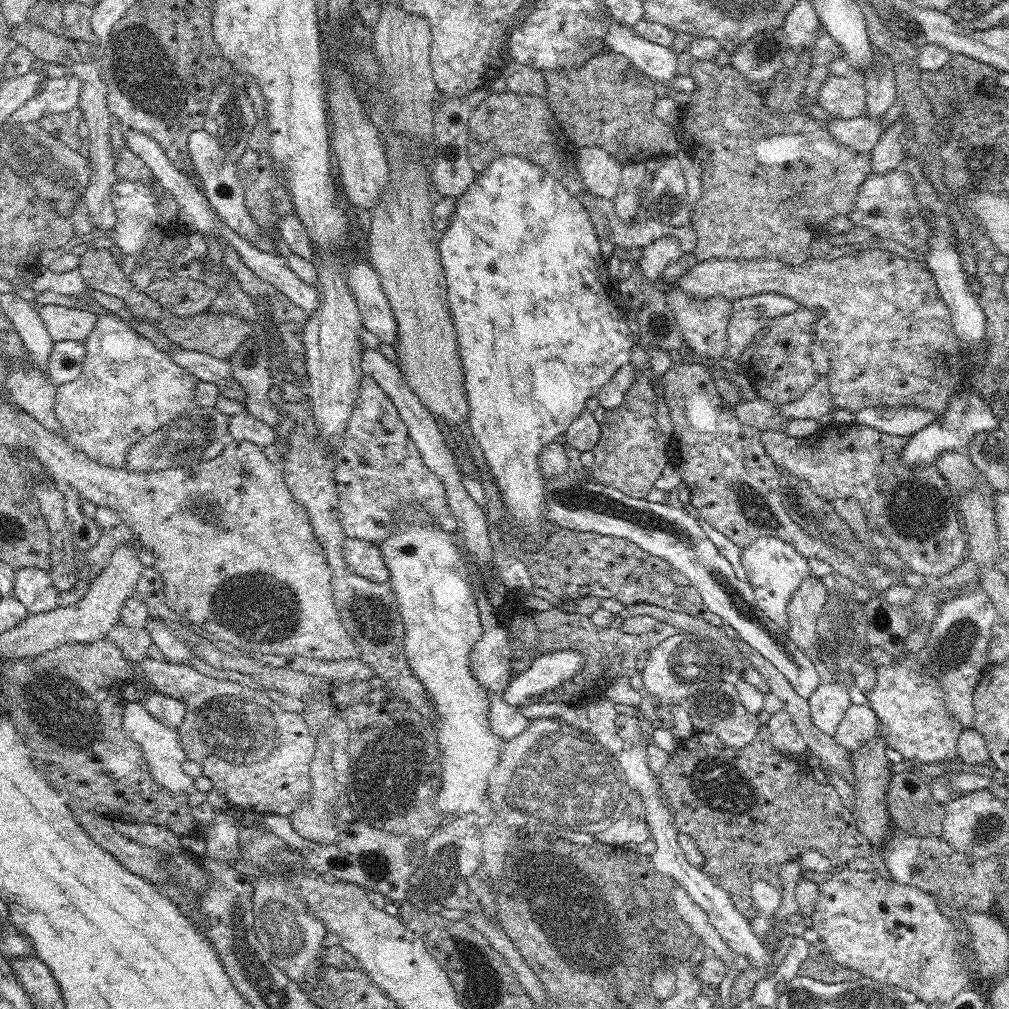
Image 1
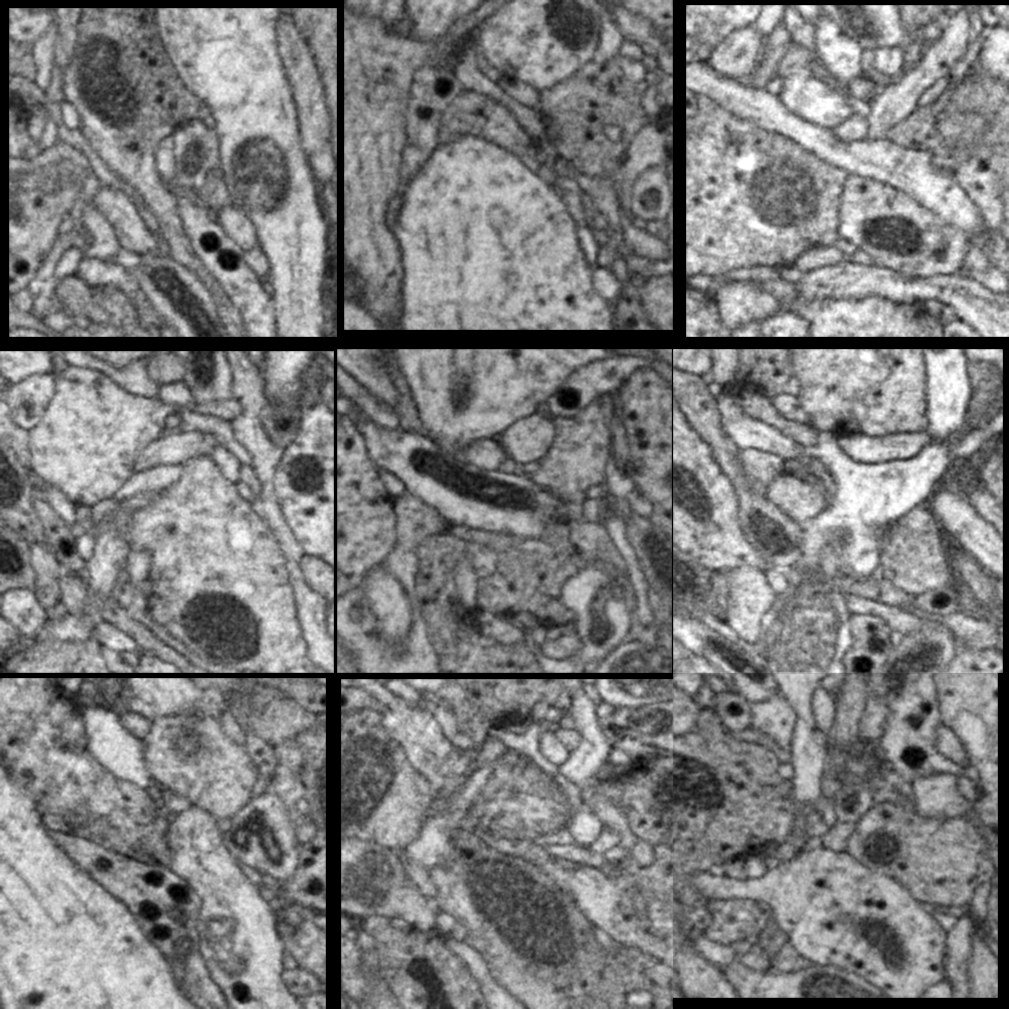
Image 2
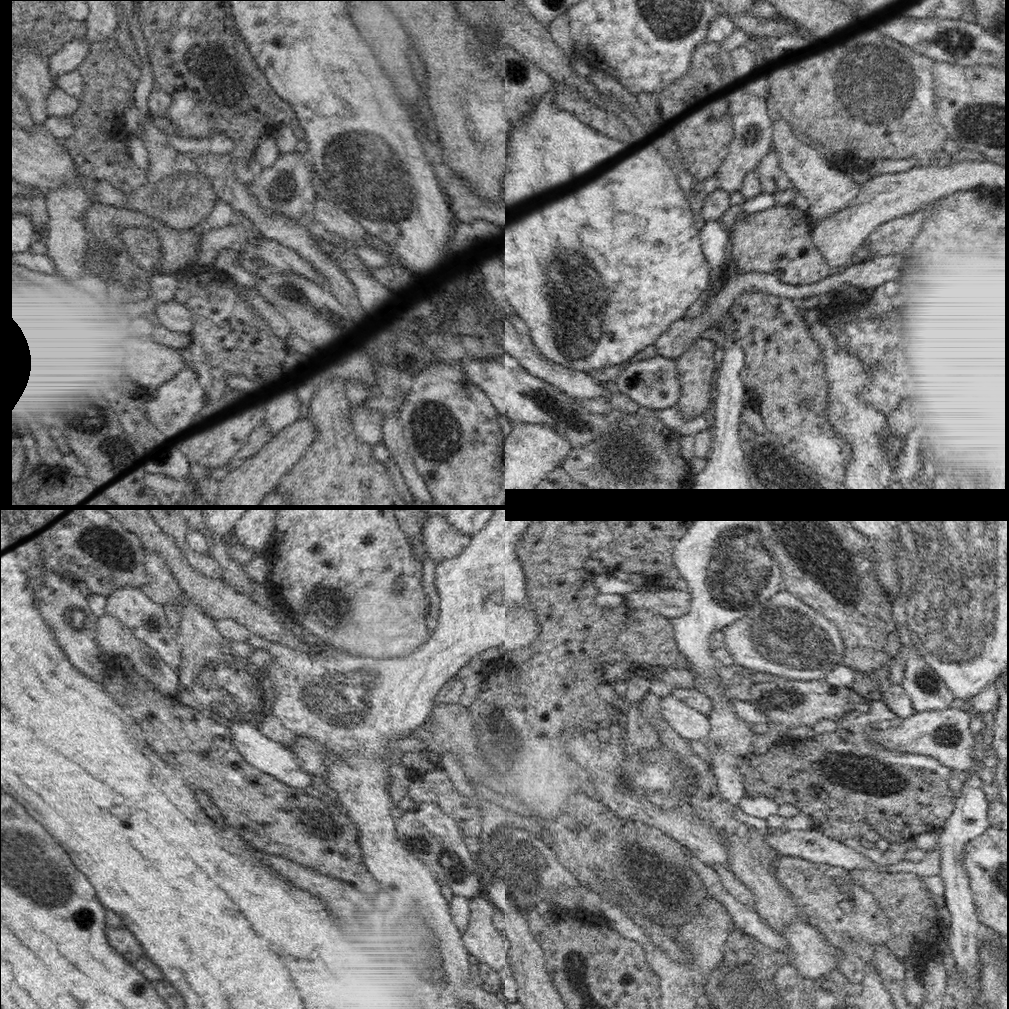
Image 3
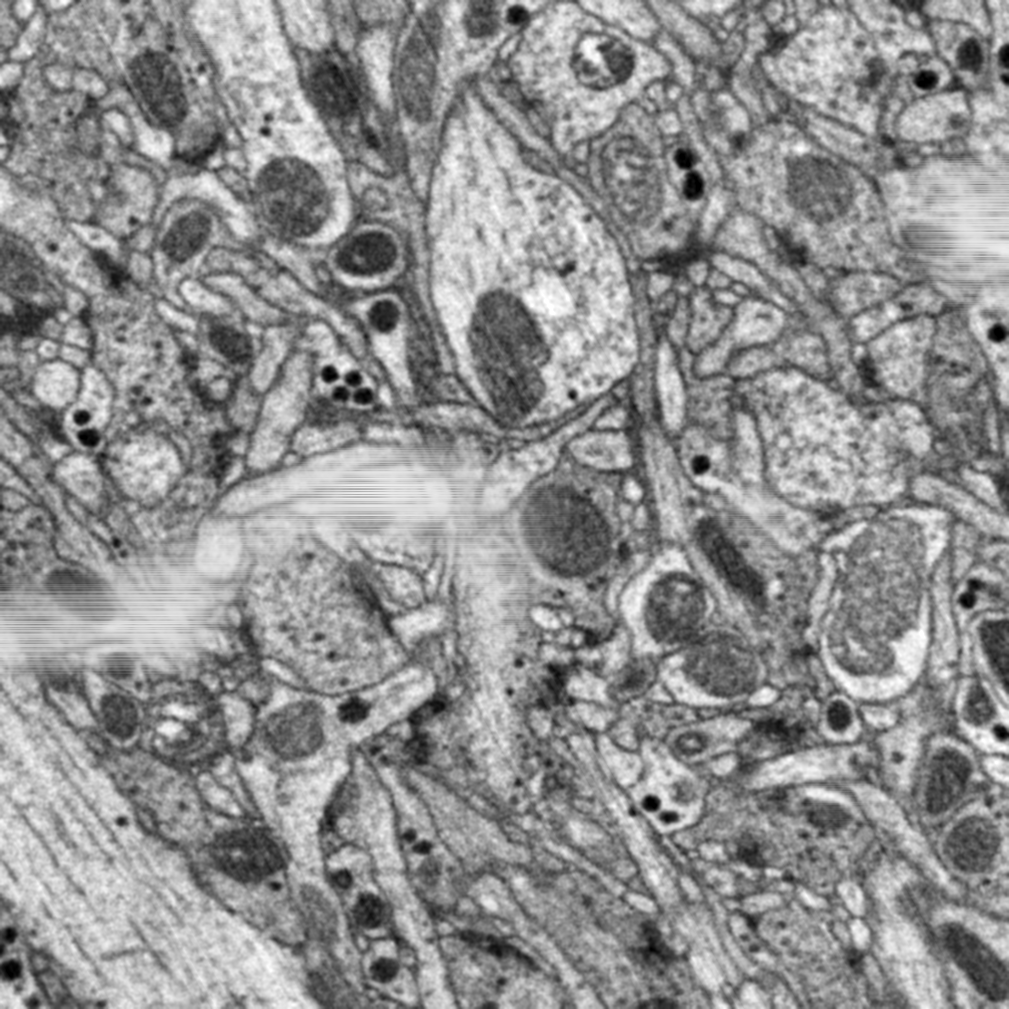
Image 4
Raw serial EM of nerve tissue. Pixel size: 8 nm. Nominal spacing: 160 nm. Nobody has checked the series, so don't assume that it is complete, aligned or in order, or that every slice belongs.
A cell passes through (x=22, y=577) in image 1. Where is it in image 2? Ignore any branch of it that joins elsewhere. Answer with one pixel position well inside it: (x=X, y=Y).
(x=21, y=608)

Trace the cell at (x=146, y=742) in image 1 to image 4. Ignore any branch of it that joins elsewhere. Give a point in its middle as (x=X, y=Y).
(x=221, y=799)

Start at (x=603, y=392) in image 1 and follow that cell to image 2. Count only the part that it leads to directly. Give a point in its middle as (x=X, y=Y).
(x=583, y=387)

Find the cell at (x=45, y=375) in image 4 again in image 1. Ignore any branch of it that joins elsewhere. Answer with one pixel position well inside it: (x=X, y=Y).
(x=65, y=324)

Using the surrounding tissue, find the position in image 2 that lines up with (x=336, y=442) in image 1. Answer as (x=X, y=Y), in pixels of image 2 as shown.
(x=285, y=461)

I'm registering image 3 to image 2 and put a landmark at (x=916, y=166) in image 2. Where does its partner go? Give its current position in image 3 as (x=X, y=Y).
(x=998, y=46)

